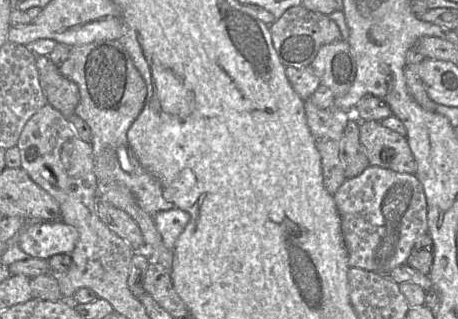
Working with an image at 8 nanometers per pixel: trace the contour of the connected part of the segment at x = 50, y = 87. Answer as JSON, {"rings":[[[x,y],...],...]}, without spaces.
{"rings":[[[37,56],[36,66],[47,103],[69,118],[80,100],[78,86],[64,77],[48,56]]]}

